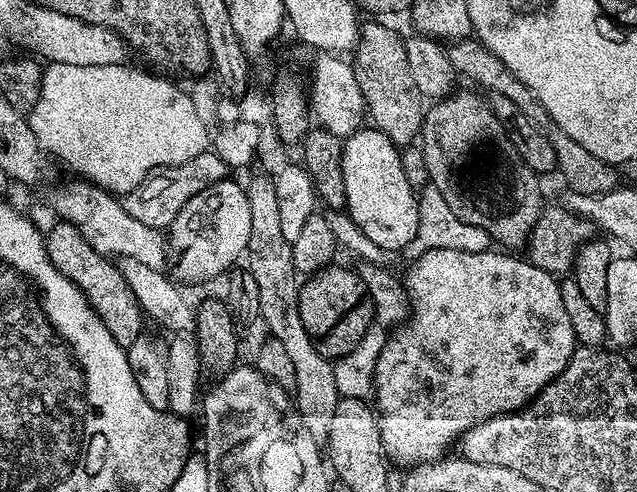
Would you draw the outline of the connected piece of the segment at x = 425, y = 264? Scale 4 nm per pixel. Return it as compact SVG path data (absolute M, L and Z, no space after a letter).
M431 250L425 254L418 256L415 261L410 265L411 269L407 272L407 280L405 276L405 291L409 301L409 315L405 323L388 339L384 349L381 350L380 357L377 358L375 374L374 374L374 389L373 389L373 404L377 409L377 415L379 417L379 429L381 430L381 438L383 439L383 447L395 452L399 455L399 460L406 466L418 466L421 464L430 464L436 460L442 460L448 455L447 447L454 445L462 436L465 435L474 424L480 424L483 420L488 420L494 416L500 416L506 412L518 412L527 407L530 404L532 398L541 391L550 380L555 380L565 370L565 366L570 362L571 355L575 352L577 347L577 341L573 334L573 325L569 323L569 314L565 314L565 302L563 301L563 295L559 289L560 281L556 279L552 273L541 270L537 266L533 266L531 261L526 258L520 258L518 255L508 254L503 250L488 250L486 252L462 252L461 250Z

